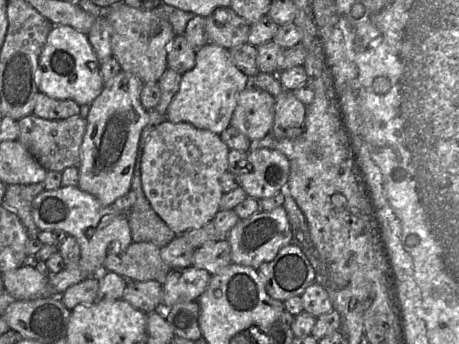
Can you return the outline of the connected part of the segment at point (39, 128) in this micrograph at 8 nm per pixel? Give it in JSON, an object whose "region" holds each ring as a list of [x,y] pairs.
{"region":[[[29,114],[18,120],[20,141],[48,171],[62,172],[68,167],[78,166],[80,149],[87,128],[87,119],[75,115],[66,119],[48,120]]]}

